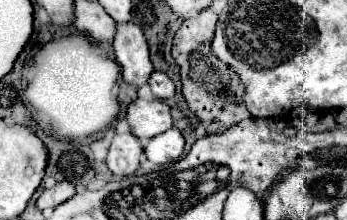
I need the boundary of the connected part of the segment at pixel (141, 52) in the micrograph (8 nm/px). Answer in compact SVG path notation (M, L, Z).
M134 23L118 25L118 33L114 39L114 53L116 53L116 61L122 67L122 79L128 85L140 89L142 85L148 83L154 65L150 61L148 41L140 27L136 27Z

